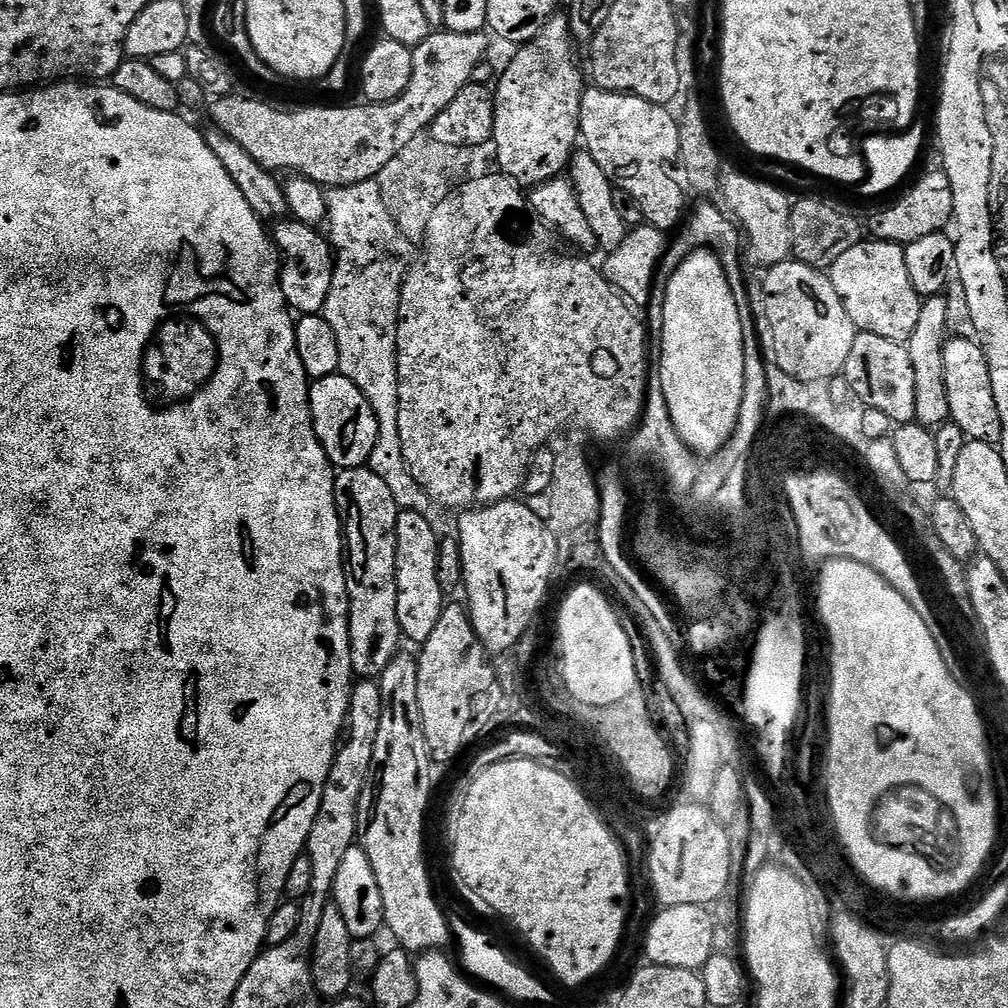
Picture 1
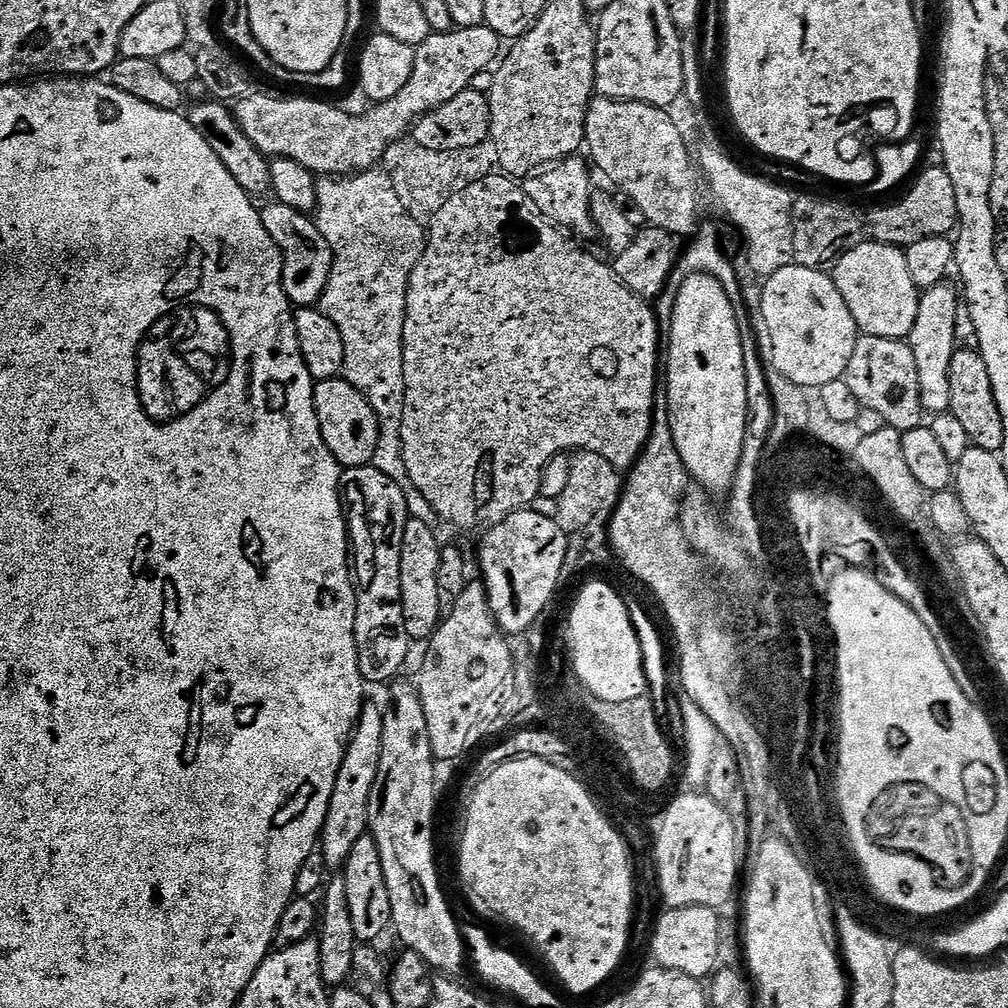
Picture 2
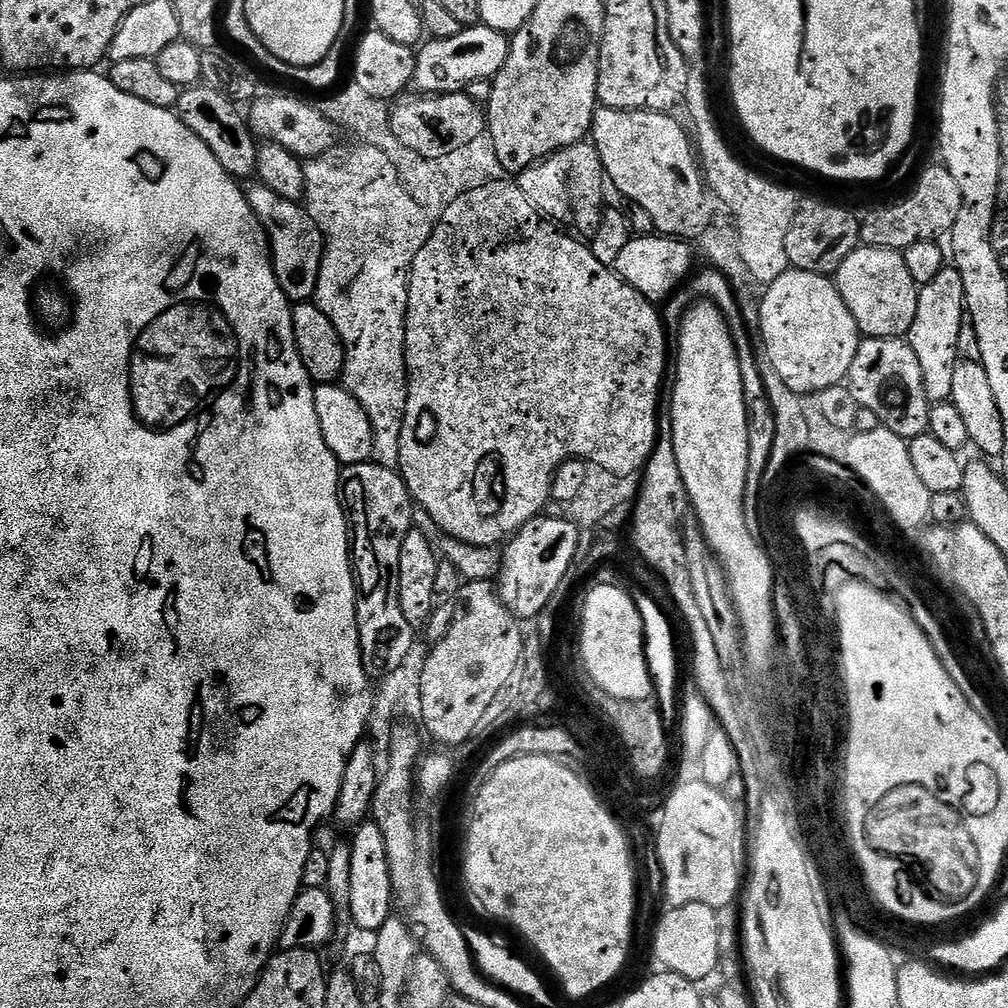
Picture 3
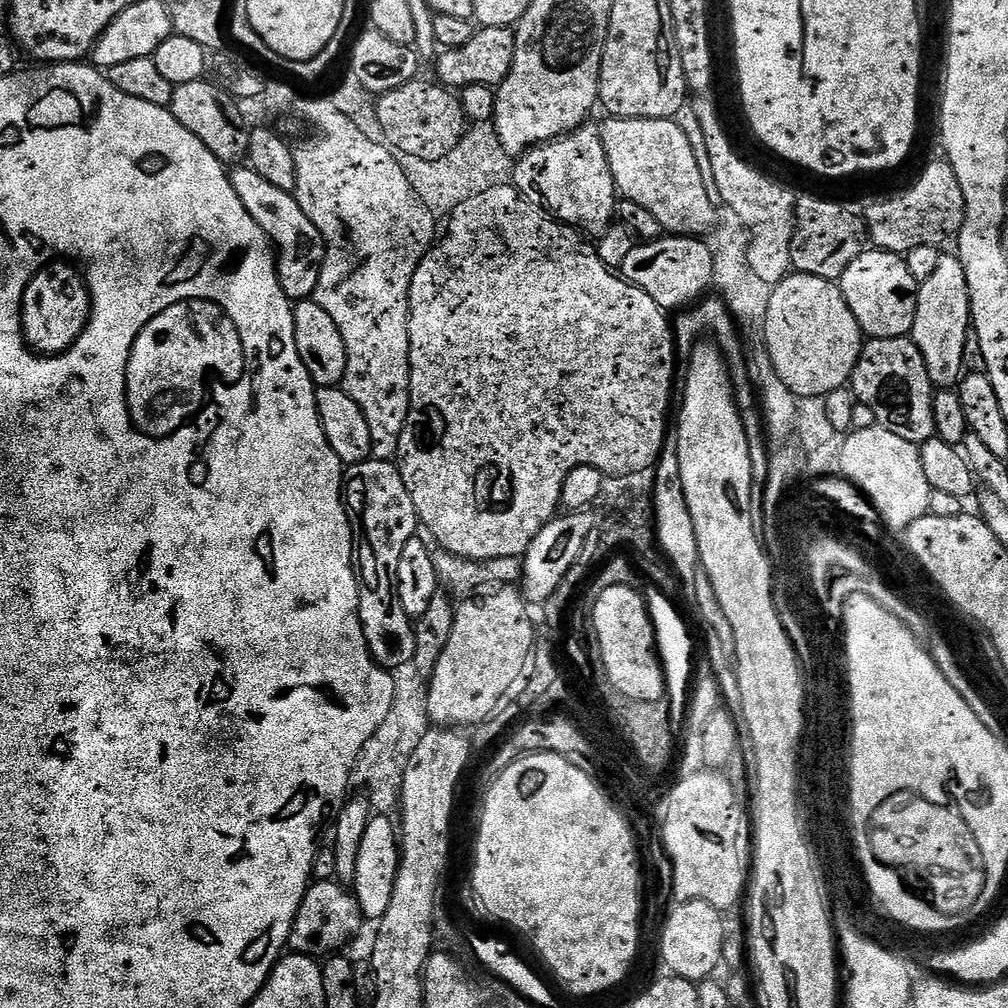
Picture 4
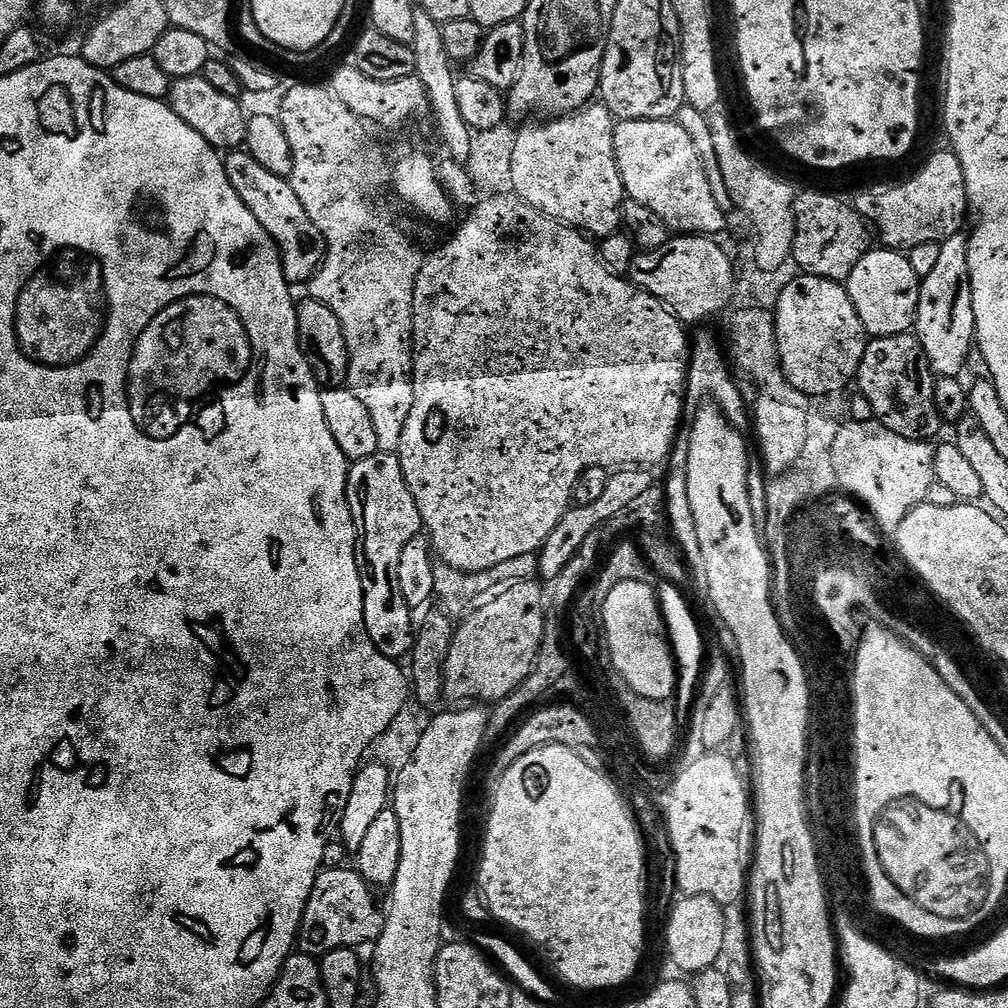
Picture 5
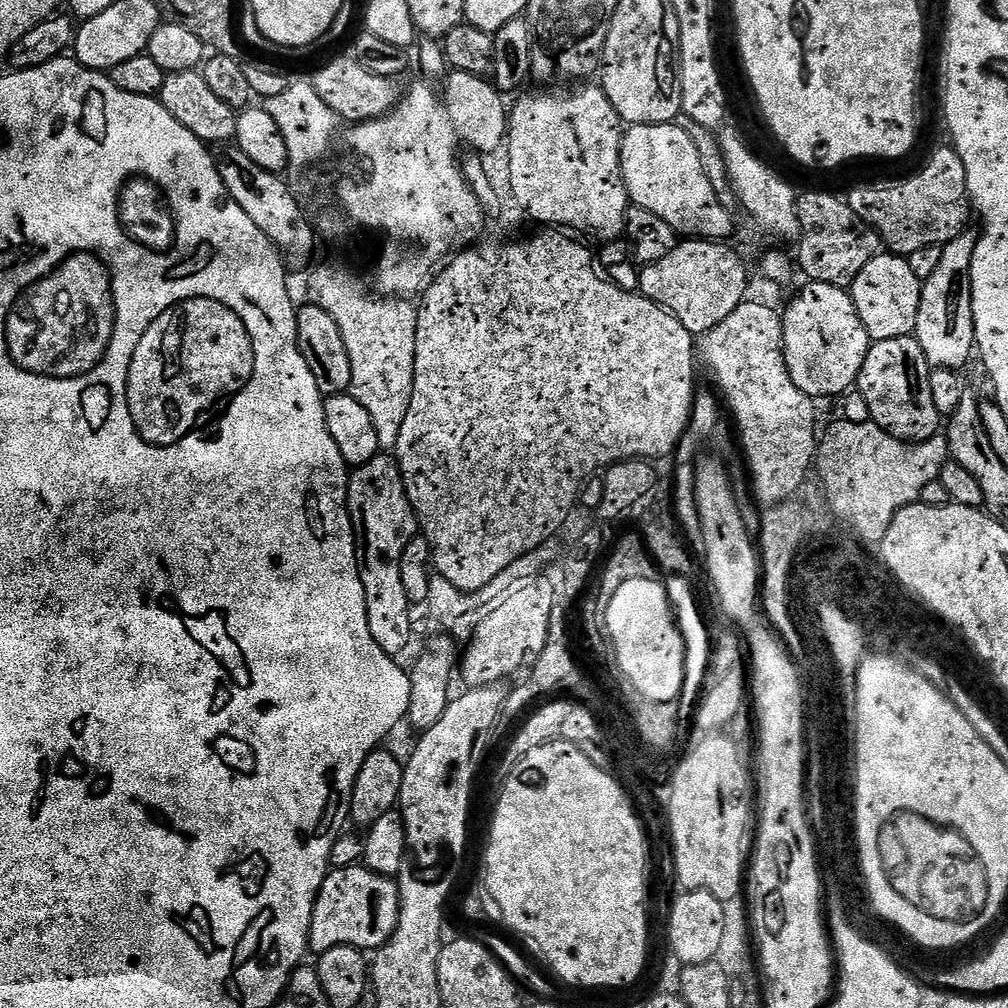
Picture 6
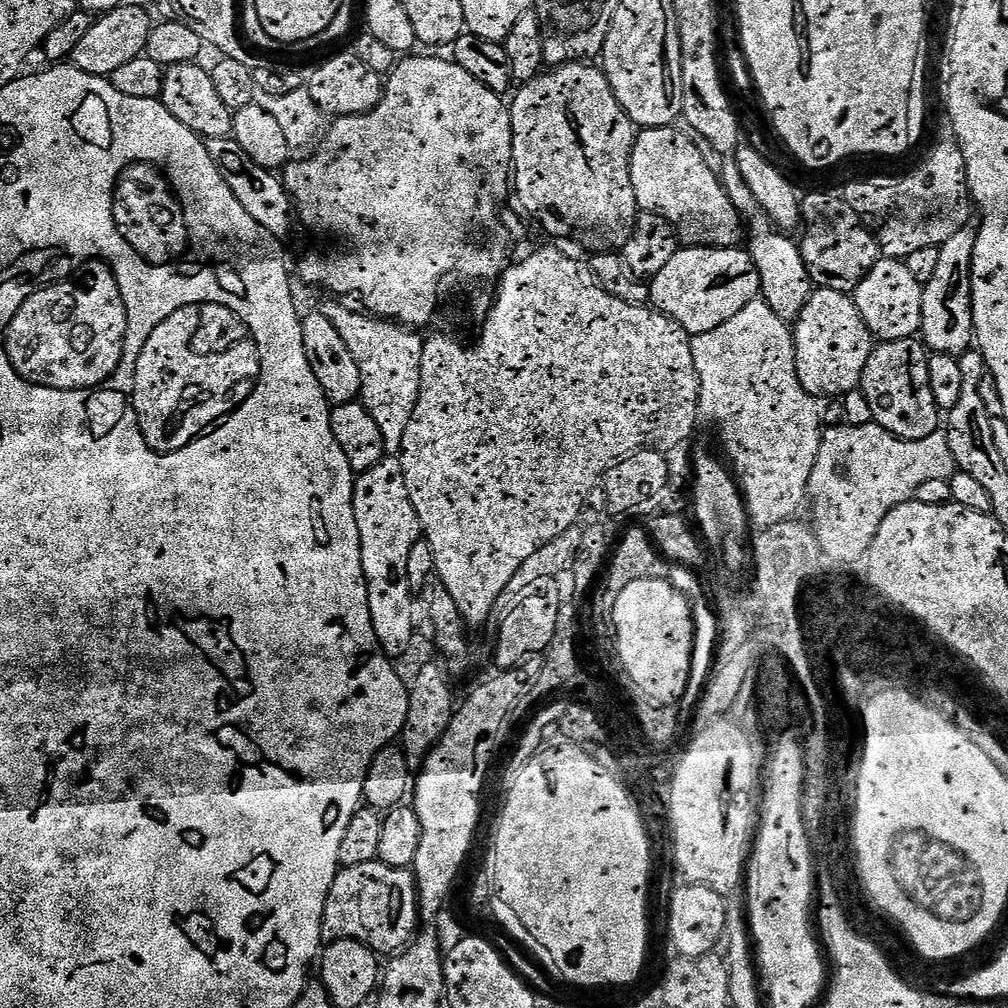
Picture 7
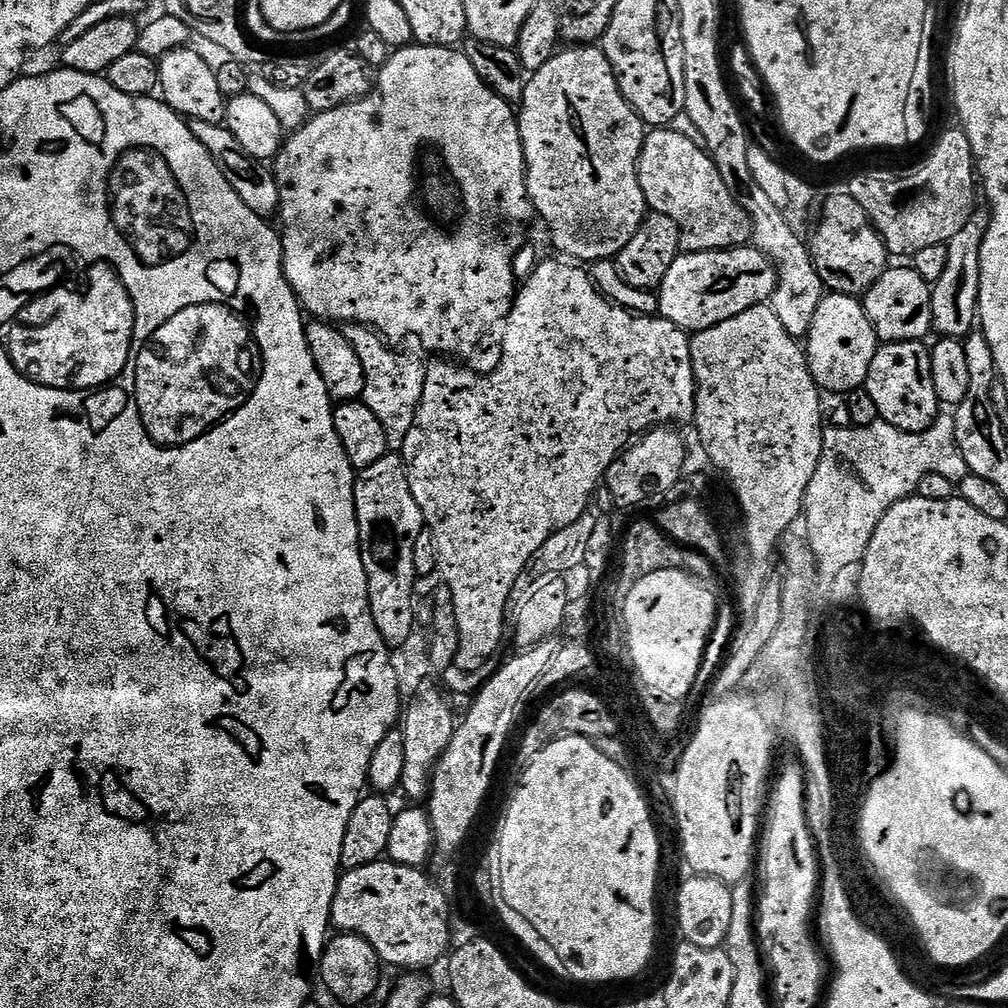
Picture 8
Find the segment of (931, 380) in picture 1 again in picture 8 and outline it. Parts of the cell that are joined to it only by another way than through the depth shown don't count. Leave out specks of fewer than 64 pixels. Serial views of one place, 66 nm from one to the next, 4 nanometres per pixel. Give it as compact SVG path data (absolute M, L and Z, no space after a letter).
M977 206L970 222L947 244L946 270L942 278L932 285L932 326L944 338L963 338L978 324L980 306L980 255L982 242L988 233L990 212L987 207Z

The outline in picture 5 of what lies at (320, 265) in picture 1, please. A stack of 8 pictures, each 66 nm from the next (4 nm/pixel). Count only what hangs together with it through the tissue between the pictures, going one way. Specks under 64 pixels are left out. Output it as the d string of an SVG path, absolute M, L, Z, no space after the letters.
M232 150L222 160L222 175L228 179L230 186L242 198L242 202L254 214L263 228L270 234L272 241L280 250L280 261L284 277L289 286L307 285L312 277L320 271L320 265L326 255L326 245L320 238L320 231L310 222L310 214L302 210L298 194L294 194L291 183L278 174L258 166L246 150Z

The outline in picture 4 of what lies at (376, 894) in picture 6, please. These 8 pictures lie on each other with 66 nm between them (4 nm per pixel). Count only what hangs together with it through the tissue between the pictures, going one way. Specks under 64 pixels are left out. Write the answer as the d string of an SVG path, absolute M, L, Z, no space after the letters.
M317 880L309 883L308 892L302 898L302 906L298 906L298 914L294 918L294 926L290 930L288 948L295 955L324 958L336 954L347 940L352 940L360 932L360 924L365 918L360 913L360 903L345 885L336 880Z

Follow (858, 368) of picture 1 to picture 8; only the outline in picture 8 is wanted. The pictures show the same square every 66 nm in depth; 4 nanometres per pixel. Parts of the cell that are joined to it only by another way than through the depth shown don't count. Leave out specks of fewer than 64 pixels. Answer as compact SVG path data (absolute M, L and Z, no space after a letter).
M918 340L881 343L874 354L874 362L870 362L870 374L863 388L874 398L880 419L903 432L926 431L942 412L934 390L932 354L929 345Z

